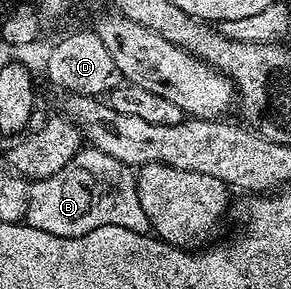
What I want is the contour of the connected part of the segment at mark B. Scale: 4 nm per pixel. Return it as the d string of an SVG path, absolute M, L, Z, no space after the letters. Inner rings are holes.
M84 147L79 154L72 159L57 175L49 175L43 181L31 181L27 194L26 224L32 225L35 229L45 231L49 235L58 237L80 237L97 227L112 225L113 227L125 227L129 231L147 233L151 229L149 219L145 210L141 208L141 199L136 182L129 174L128 166L122 165L113 155L105 155L105 151Z

